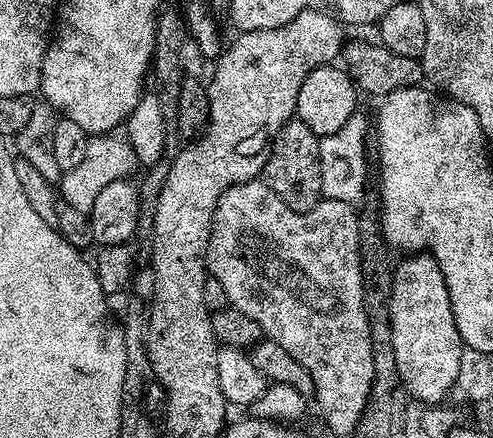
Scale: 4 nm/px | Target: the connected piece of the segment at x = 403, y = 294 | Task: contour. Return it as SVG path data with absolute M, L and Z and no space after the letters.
M423 251L401 258L403 261L393 266L394 282L390 300L390 326L392 327L392 351L396 355L396 371L402 380L407 394L418 401L426 401L427 406L434 407L449 395L457 383L460 355L463 351L462 336L456 327L452 315L450 296L444 283L444 277L434 257Z

